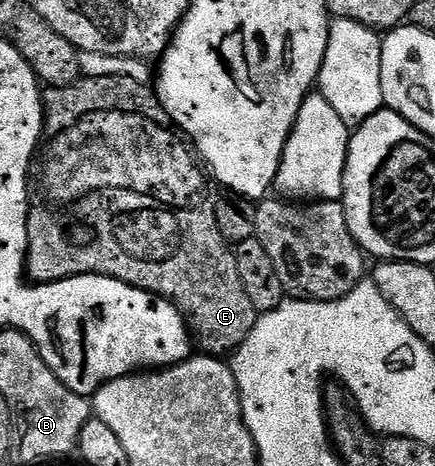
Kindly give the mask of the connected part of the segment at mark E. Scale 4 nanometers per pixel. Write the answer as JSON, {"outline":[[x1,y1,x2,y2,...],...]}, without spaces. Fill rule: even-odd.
{"outline":[[81,76,79,81,57,89,48,87,43,90,44,98,44,135,34,154,32,168,28,174,28,255,26,273,33,282,47,283,65,281,68,277,113,277,136,289,145,289,156,297,165,297,184,315,189,330,205,354,228,355,239,347,250,335,258,316,254,303,242,287,238,276,238,263,233,246,218,231,216,218,217,198,212,197,208,186,209,178,183,133,176,128,164,104,156,98,155,92,132,77,88,77]]}

